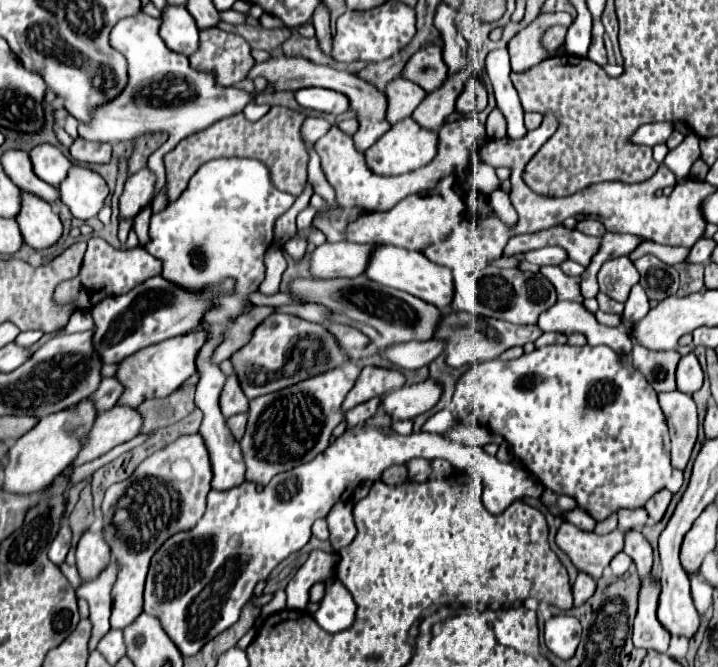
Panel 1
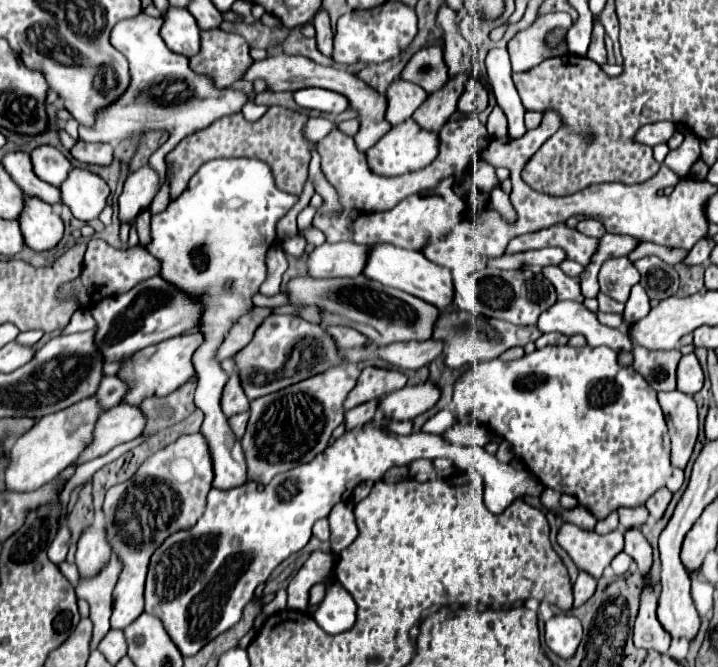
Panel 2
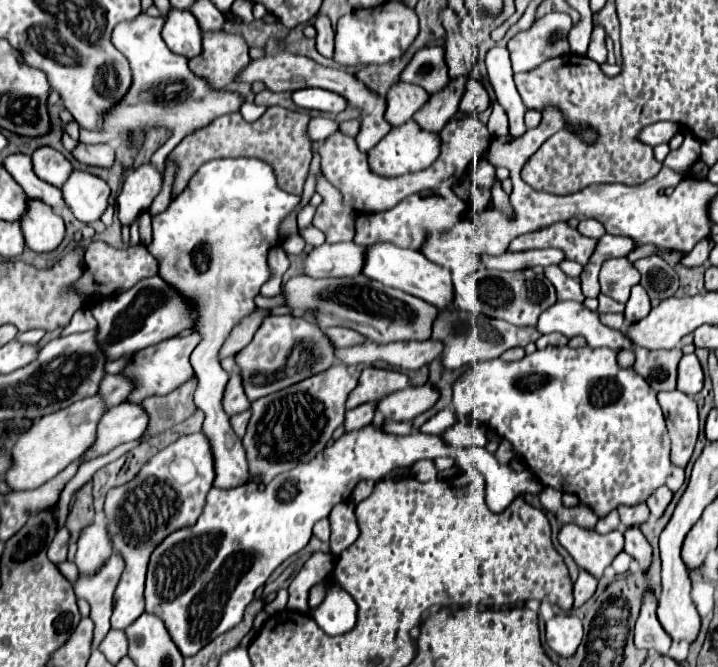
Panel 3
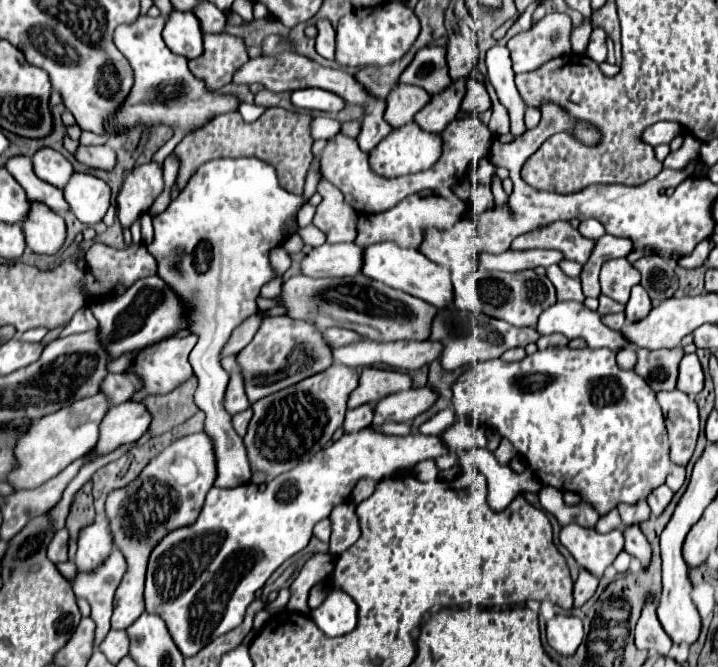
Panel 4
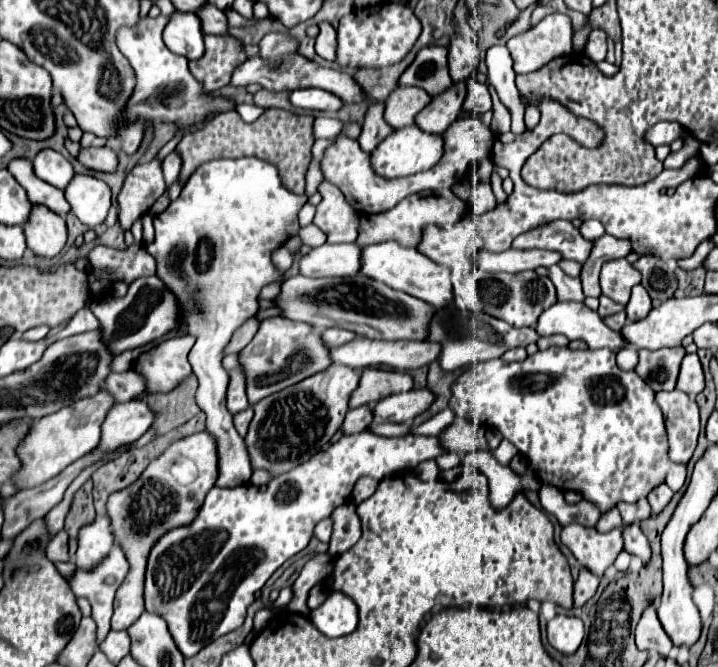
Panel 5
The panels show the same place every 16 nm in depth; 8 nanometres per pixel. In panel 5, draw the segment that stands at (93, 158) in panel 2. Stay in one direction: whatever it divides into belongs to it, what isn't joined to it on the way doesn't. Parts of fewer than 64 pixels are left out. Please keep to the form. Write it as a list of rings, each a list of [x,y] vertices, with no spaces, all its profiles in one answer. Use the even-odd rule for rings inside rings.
[[[102,146],[102,148],[82,148],[78,160],[90,168],[90,170],[98,170],[98,172],[116,172],[118,166],[118,156],[112,148]]]

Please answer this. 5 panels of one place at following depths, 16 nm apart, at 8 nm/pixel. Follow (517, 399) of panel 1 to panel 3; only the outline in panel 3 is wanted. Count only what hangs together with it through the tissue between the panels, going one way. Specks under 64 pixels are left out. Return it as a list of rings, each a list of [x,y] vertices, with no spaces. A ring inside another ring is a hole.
[[[548,346],[544,350],[536,350],[534,354],[524,356],[518,362],[504,362],[500,358],[496,360],[488,360],[488,362],[480,362],[474,364],[470,370],[466,370],[454,384],[454,396],[452,396],[452,408],[454,414],[458,418],[468,418],[474,424],[484,424],[492,430],[496,430],[502,438],[506,438],[516,454],[528,464],[528,468],[540,478],[540,482],[544,486],[552,486],[560,492],[572,492],[580,496],[580,502],[592,506],[596,510],[598,516],[606,516],[610,510],[618,508],[620,504],[628,504],[634,506],[642,500],[646,500],[656,488],[660,488],[662,484],[666,484],[666,478],[672,470],[672,462],[670,462],[670,442],[668,442],[668,432],[666,432],[666,424],[664,424],[664,416],[660,410],[660,404],[656,400],[656,392],[648,386],[648,382],[638,376],[632,368],[624,370],[618,366],[616,362],[616,352],[612,352],[610,348],[570,348],[570,346]]]

